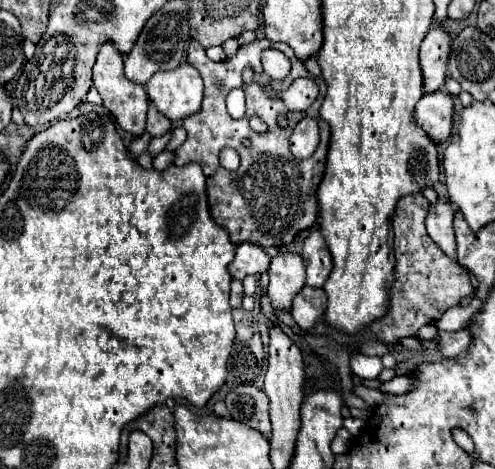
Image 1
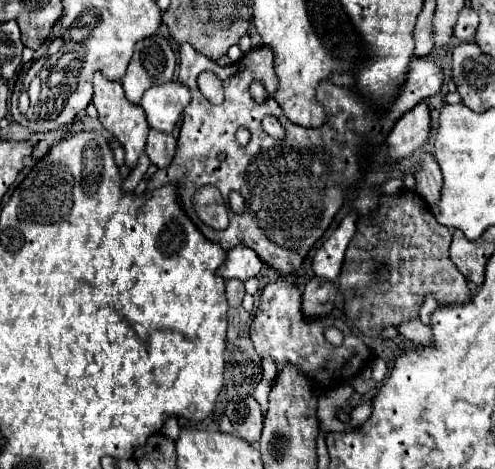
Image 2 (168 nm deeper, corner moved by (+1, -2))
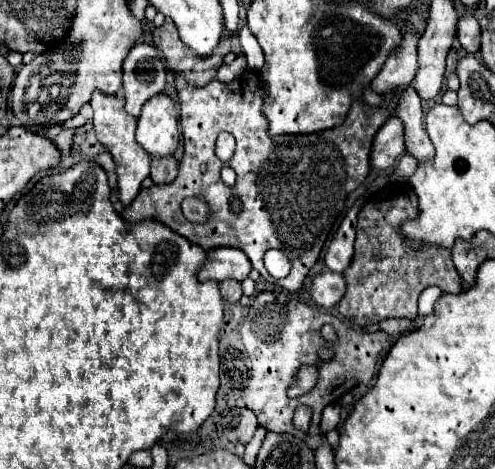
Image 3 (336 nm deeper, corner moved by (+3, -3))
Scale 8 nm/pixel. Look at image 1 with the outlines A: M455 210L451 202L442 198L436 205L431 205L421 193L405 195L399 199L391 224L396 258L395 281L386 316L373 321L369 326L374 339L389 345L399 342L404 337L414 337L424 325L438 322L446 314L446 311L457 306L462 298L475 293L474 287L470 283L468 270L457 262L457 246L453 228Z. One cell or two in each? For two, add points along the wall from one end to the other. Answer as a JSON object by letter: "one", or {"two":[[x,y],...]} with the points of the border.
{"A":{"two":[[430,203],[424,222],[426,232],[433,242],[449,258],[456,262]]}}

